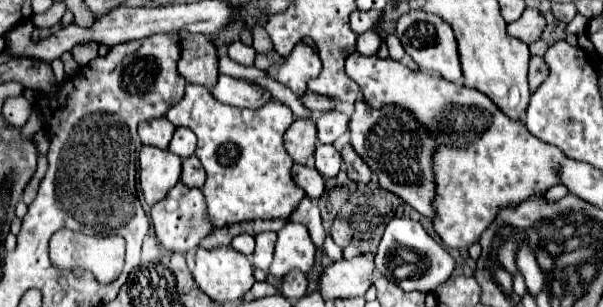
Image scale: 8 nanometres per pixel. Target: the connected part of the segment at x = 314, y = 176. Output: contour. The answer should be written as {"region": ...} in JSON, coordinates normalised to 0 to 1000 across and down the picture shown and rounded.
{"region":[[[488,534],[484,541],[484,573],[488,573],[488,593],[498,612],[504,612],[504,625],[514,645],[531,645],[534,638],[534,625],[537,625],[537,573],[524,547]]]}

